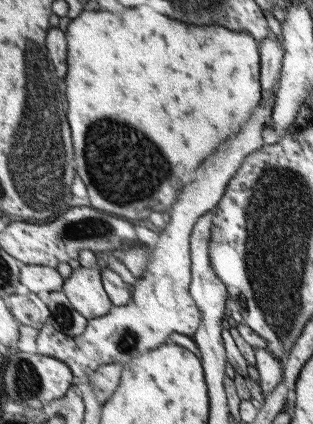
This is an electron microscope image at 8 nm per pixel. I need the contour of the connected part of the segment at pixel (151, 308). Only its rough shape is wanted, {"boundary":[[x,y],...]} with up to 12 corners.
{"boundary":[[273,96],[201,164],[169,210],[125,306],[77,336],[48,322],[36,352],[73,376],[131,362],[203,318],[191,233],[263,145]]}

